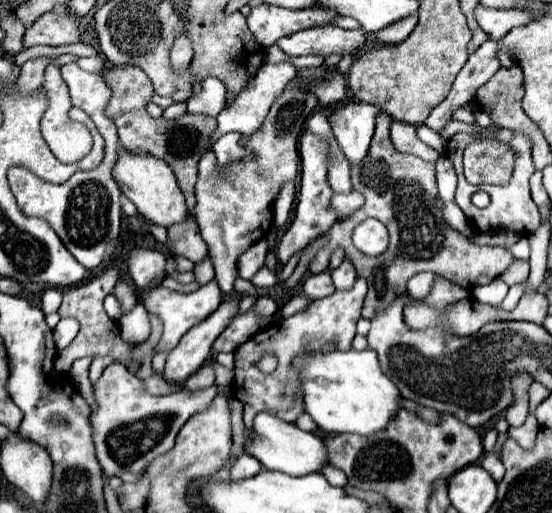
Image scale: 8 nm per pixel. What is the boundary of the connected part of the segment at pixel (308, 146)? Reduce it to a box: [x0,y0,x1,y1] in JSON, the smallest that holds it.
[277,129,337,263]

